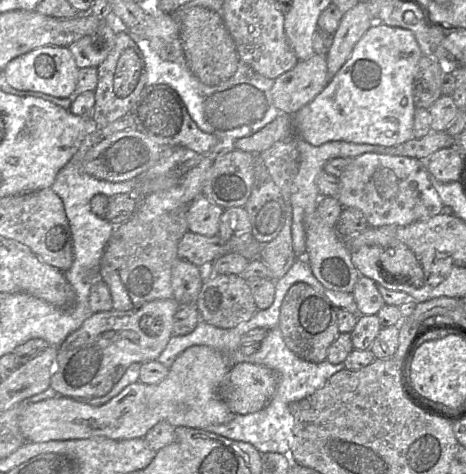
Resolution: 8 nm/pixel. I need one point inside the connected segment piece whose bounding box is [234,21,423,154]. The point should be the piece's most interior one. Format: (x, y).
(370, 101)

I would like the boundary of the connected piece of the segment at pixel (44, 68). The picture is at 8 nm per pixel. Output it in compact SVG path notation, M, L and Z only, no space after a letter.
M42 47L11 60L3 71L7 83L16 90L41 92L69 98L75 92L79 68L68 47Z

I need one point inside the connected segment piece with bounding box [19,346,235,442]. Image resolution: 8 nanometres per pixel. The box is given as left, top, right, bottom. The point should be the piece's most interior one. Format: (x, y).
(189, 396)

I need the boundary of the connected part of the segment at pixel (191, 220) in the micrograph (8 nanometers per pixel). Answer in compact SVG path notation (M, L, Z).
M201 194L189 205L188 231L207 237L218 235L220 217L223 212L222 207Z

